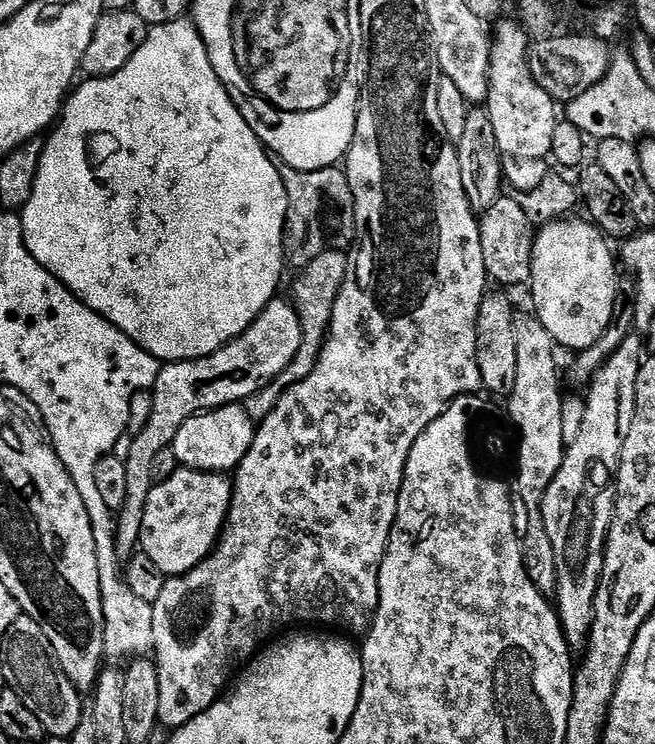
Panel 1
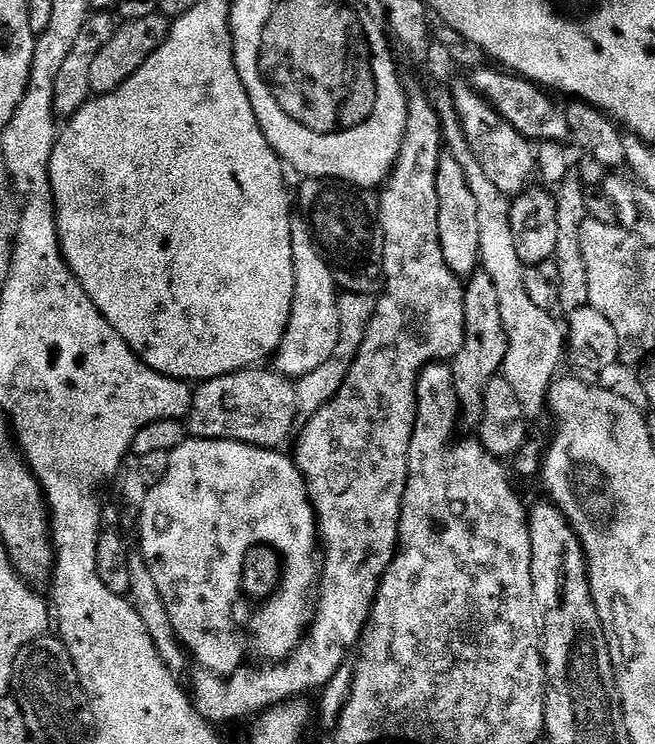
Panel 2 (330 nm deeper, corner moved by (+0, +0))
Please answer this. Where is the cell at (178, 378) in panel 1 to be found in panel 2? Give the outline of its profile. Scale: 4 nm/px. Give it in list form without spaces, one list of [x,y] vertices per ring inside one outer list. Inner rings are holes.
[[[293,215],[290,238],[294,254],[294,298],[288,325],[274,353],[275,371],[289,378],[299,378],[318,370],[338,346],[338,285],[332,267],[316,244],[316,235],[303,215]]]

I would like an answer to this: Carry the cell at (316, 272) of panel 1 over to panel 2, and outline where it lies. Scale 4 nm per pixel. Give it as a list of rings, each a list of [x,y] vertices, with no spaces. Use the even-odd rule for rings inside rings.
[[[344,292],[343,295],[337,299],[337,304],[338,346],[334,346],[334,354],[330,354],[328,361],[322,366],[318,366],[318,370],[301,376],[295,381],[296,419],[300,422],[306,422],[314,414],[318,414],[318,410],[328,404],[334,394],[338,392],[342,386],[342,382],[348,377],[352,360],[358,354],[358,350],[362,346],[362,338],[364,337],[366,326],[370,322],[370,318],[376,309],[376,300],[373,299],[372,296],[367,296],[361,292]]]

